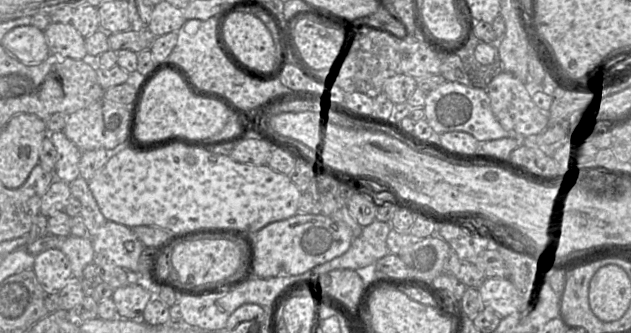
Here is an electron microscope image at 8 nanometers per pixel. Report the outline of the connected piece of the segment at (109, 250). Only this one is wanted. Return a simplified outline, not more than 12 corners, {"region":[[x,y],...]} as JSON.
{"region":[[107,221],[92,237],[100,254],[135,277],[146,246],[133,230]]}

